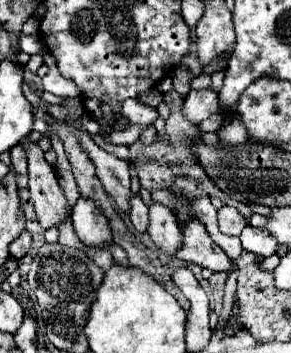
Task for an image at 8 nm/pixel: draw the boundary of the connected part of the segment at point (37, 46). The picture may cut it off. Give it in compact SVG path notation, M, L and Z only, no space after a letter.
M23 33L20 35L19 45L21 51L28 55L44 55L46 47L42 44L38 36L28 36Z

